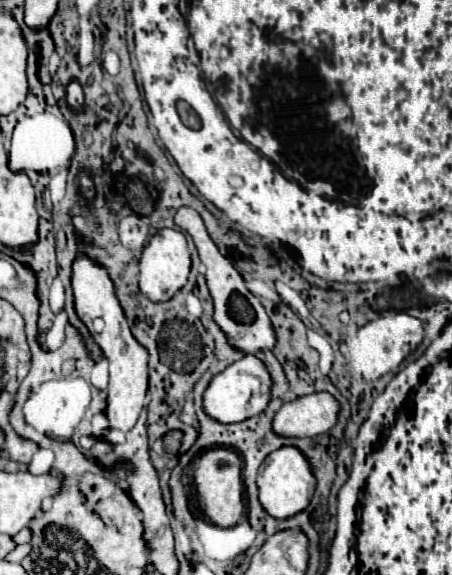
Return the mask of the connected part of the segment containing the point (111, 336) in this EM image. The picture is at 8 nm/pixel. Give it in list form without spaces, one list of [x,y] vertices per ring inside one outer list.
[[[80,253],[72,263],[72,289],[74,289],[76,313],[86,323],[96,343],[100,345],[102,355],[110,363],[106,415],[114,427],[122,431],[130,431],[136,425],[140,411],[146,405],[148,353],[146,349],[142,349],[142,345],[138,345],[136,337],[130,333],[126,313],[122,313],[122,305],[118,305],[118,297],[114,293],[114,283],[108,275],[108,269],[100,261]]]

